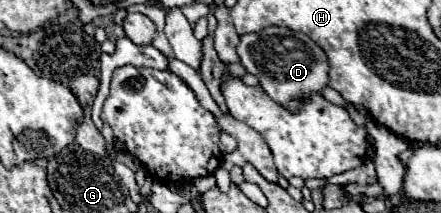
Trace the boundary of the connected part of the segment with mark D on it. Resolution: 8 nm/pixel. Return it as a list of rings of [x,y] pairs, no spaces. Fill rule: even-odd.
[[[271,25],[259,33],[245,33],[235,51],[245,71],[255,75],[263,91],[287,111],[299,113],[301,103],[313,93],[323,93],[329,83],[329,61],[325,51],[301,31]]]

